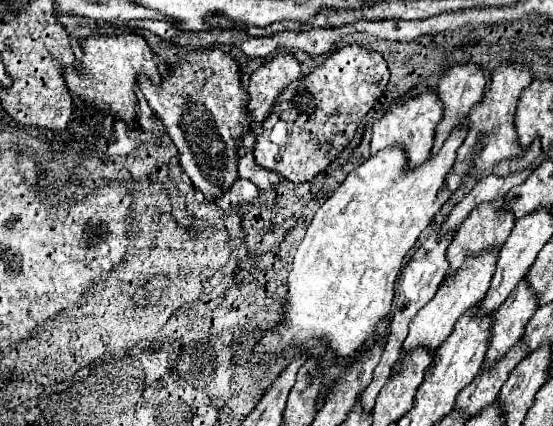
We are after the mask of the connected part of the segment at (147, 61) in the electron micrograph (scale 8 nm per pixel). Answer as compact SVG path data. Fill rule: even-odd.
M123 31L117 35L89 35L85 45L81 45L81 67L65 69L65 83L75 97L91 97L95 105L107 105L115 113L115 121L123 121L129 129L137 129L139 101L137 101L137 81L141 75L149 77L153 83L161 83L153 51L141 35Z

